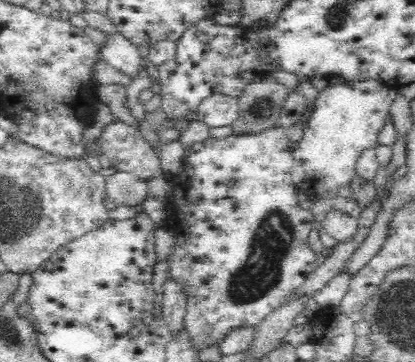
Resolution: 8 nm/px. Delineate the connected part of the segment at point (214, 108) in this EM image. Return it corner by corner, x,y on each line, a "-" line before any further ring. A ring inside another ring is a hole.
215,94
201,101
195,112
197,120
209,127
230,126
239,117
238,99
226,94

